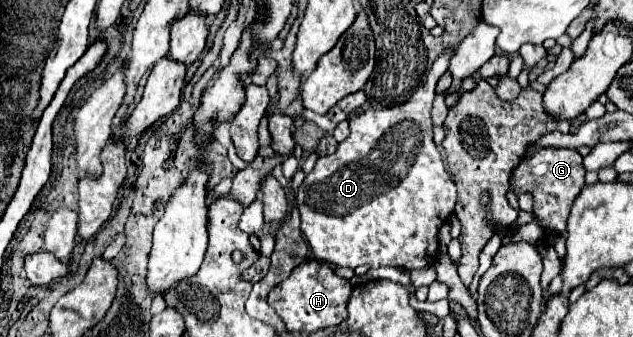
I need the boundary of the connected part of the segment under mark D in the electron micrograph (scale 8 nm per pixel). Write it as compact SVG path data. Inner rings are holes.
M445 51L431 67L423 87L417 87L407 103L387 109L367 109L351 117L351 133L339 143L337 151L319 157L313 171L307 173L297 189L297 207L301 213L301 233L307 239L313 257L327 265L341 267L395 267L415 271L435 265L439 259L439 229L455 211L457 189L453 177L433 143L431 105L435 99L435 85L449 67L453 51Z

